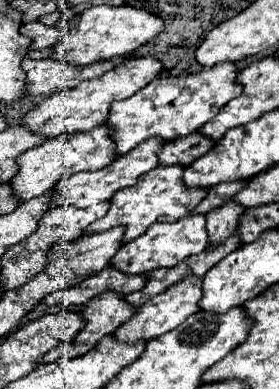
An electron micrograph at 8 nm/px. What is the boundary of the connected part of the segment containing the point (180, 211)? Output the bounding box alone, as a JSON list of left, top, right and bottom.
[83,166,207,244]

